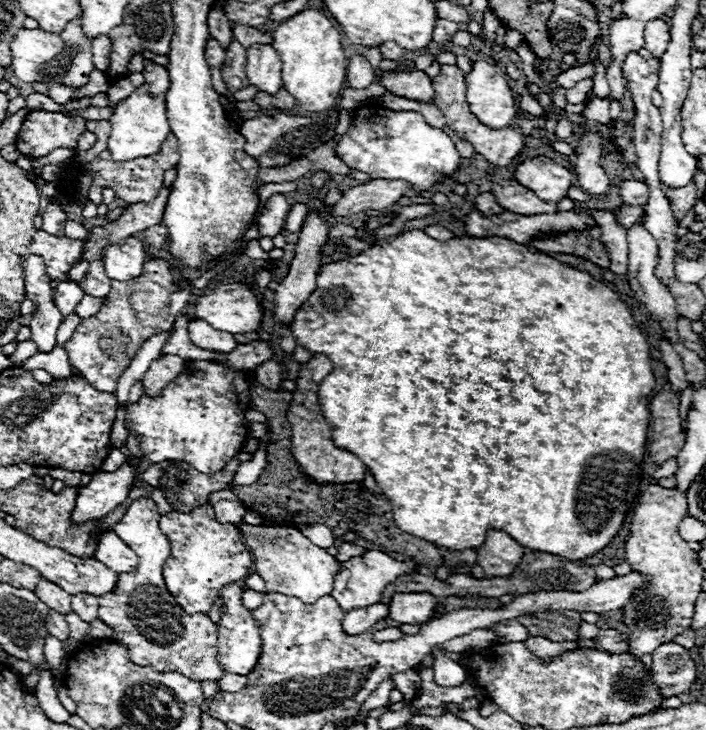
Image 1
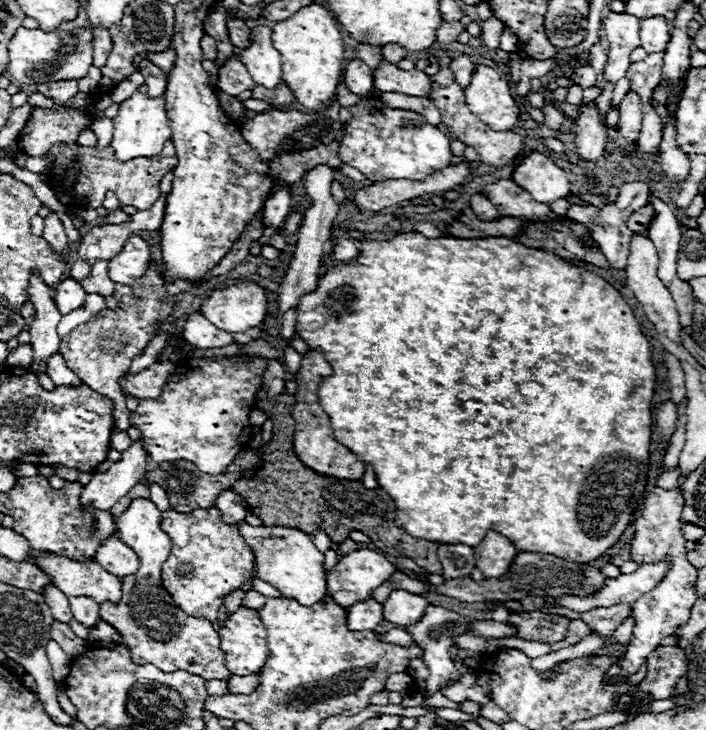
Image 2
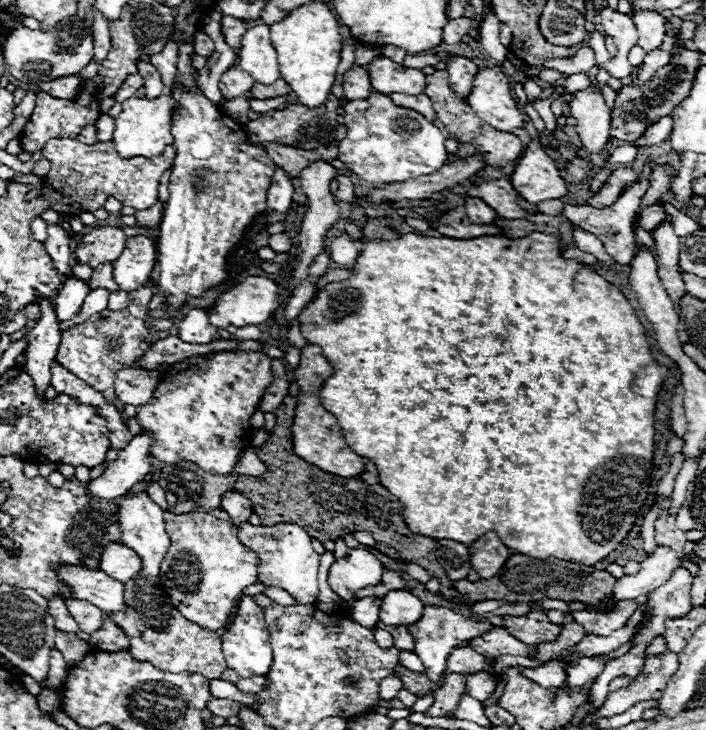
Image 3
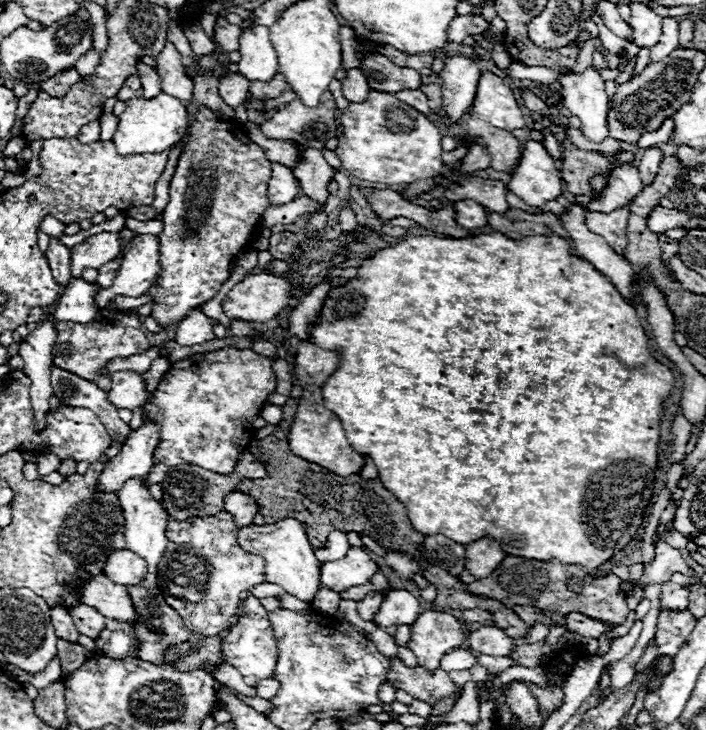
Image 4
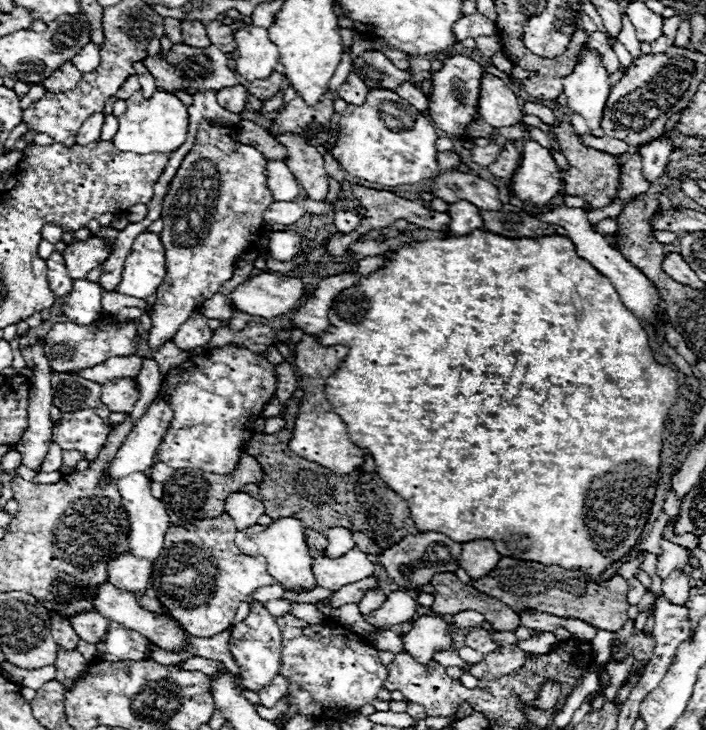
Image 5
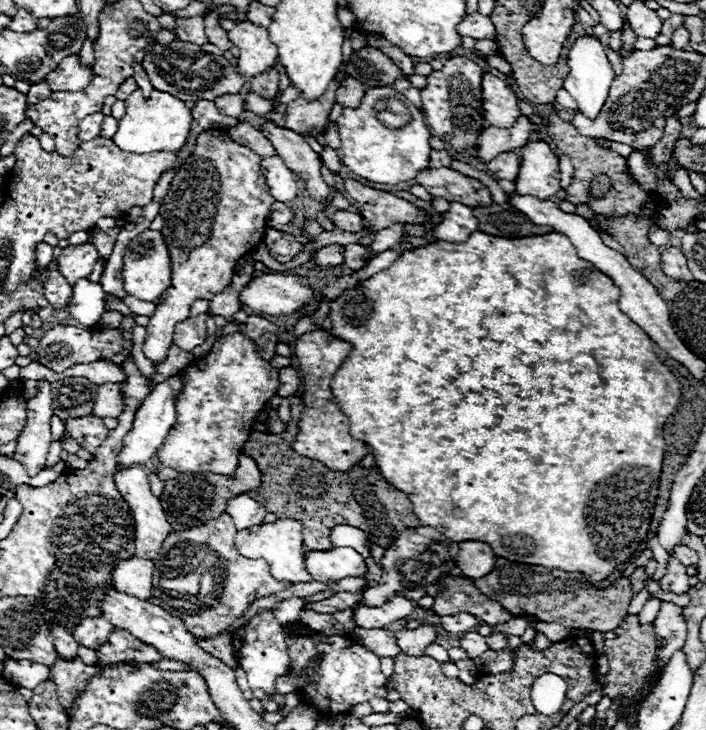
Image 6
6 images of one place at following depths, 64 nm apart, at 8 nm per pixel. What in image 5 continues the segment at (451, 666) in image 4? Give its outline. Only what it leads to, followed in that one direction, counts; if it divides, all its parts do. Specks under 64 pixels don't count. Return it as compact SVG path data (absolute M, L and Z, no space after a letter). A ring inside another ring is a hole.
M442 650L442 652L438 652L438 654L436 654L436 662L442 664L444 668L450 668L450 666L462 668L462 666L466 664L466 662L464 662L458 654L454 654L452 650Z

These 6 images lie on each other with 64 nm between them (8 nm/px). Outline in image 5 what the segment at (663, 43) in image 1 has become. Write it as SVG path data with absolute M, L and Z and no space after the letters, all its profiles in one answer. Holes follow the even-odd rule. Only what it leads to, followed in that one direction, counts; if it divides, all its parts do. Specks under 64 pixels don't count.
M630 2L626 14L630 16L640 42L654 42L662 36L662 16L648 10L644 2Z

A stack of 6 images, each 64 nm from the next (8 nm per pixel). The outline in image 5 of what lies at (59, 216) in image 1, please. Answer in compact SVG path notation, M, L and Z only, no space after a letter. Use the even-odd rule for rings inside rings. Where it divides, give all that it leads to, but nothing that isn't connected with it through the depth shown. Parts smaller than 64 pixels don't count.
M54 250L50 254L50 258L46 260L48 264L48 282L52 286L52 292L56 298L64 298L70 294L72 290L72 280L66 272L66 264L64 264L64 254Z

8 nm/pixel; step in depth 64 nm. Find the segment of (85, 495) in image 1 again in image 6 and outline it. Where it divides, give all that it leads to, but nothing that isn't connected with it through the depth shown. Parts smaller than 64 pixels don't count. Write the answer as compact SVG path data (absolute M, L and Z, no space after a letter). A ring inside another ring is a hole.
M172 376L168 378L166 382L162 384L156 384L154 390L146 396L146 400L142 402L142 406L138 408L136 416L134 416L134 426L132 430L124 436L124 444L122 444L122 452L118 454L118 470L124 470L132 464L138 464L138 466L144 466L148 464L148 460L156 454L158 446L164 442L168 430L174 426L176 422L176 408L174 408L174 400L178 396L178 392L182 390L182 380L180 376Z

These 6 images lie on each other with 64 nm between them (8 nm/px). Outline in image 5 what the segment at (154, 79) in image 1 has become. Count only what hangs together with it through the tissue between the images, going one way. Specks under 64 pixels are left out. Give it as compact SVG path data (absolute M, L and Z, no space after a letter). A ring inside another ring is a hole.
M142 62L134 64L134 68L136 68L136 76L138 76L138 80L140 80L140 86L142 86L144 98L150 98L150 96L152 96L152 94L158 90L154 76L148 72L148 68L146 68Z

